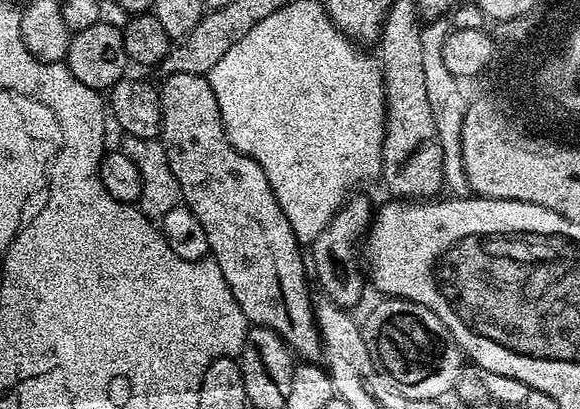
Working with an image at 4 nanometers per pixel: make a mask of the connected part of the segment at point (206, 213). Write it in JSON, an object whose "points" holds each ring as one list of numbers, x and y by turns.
{"points":[[173,74,162,82,164,84,158,85,163,115,161,139,169,158,169,170,173,170,179,183,182,203,197,218,197,222,205,226,210,255,215,264,221,266,221,274,225,274,225,282,229,282,233,298,237,298,248,322,254,327,268,328,281,334,281,338,300,361,322,361,323,339,319,337,319,329,315,327,315,304,311,300,310,290,307,289,309,268,308,265,307,268,303,265,305,252,265,178,265,170,261,170,261,166,253,162,253,158,241,154,229,142,227,131,221,122,221,110,217,106,217,98,207,76]]}

